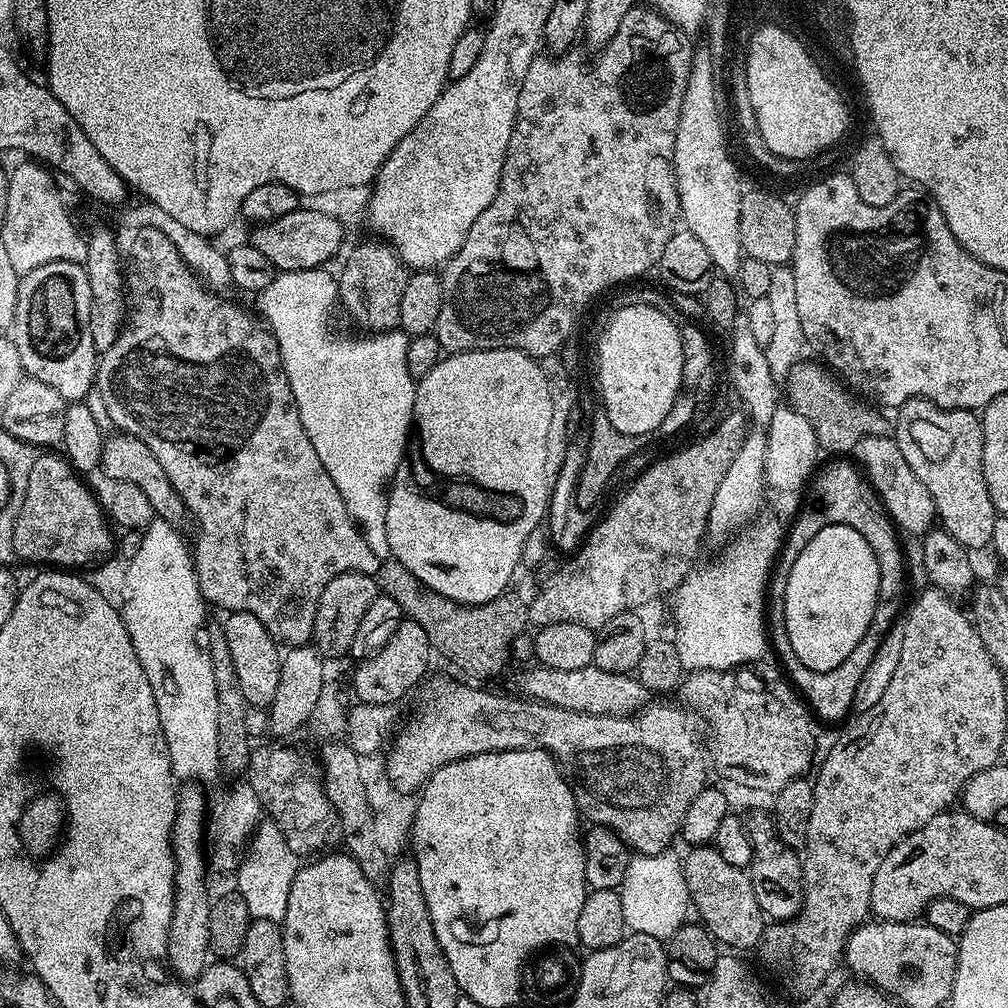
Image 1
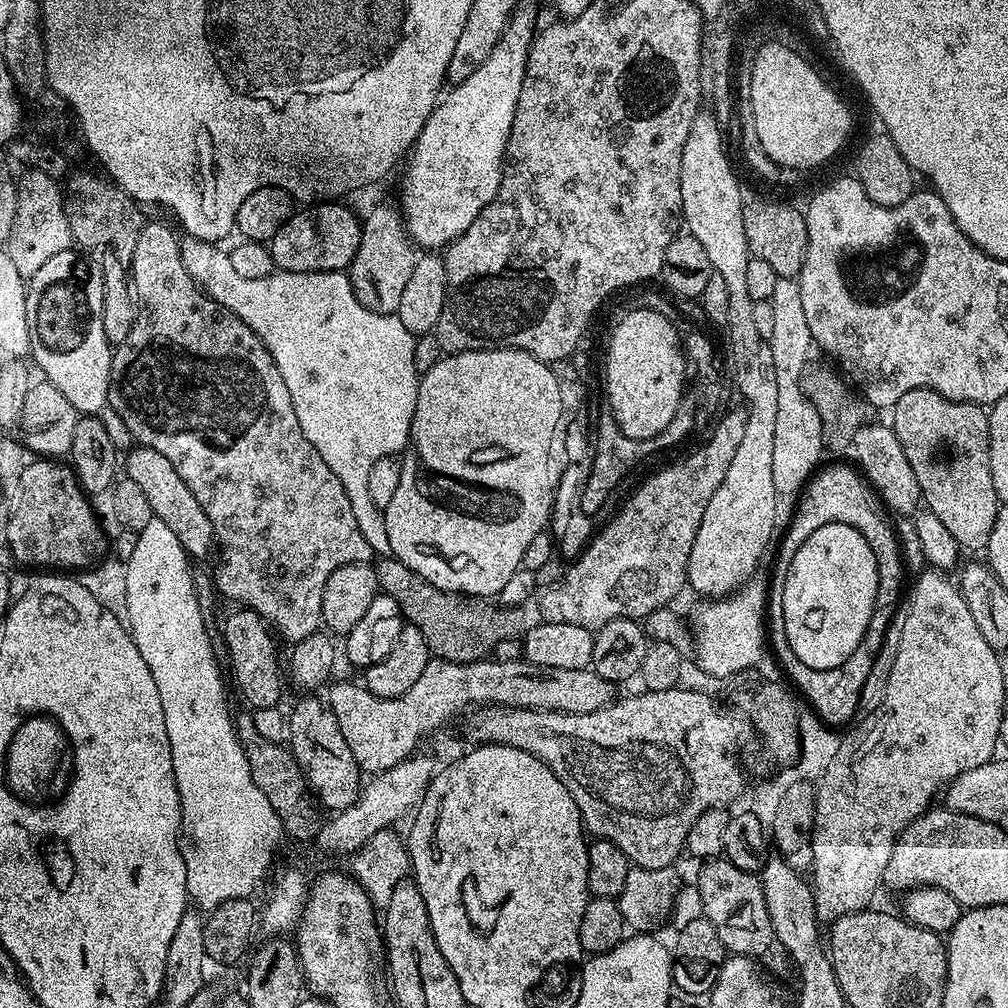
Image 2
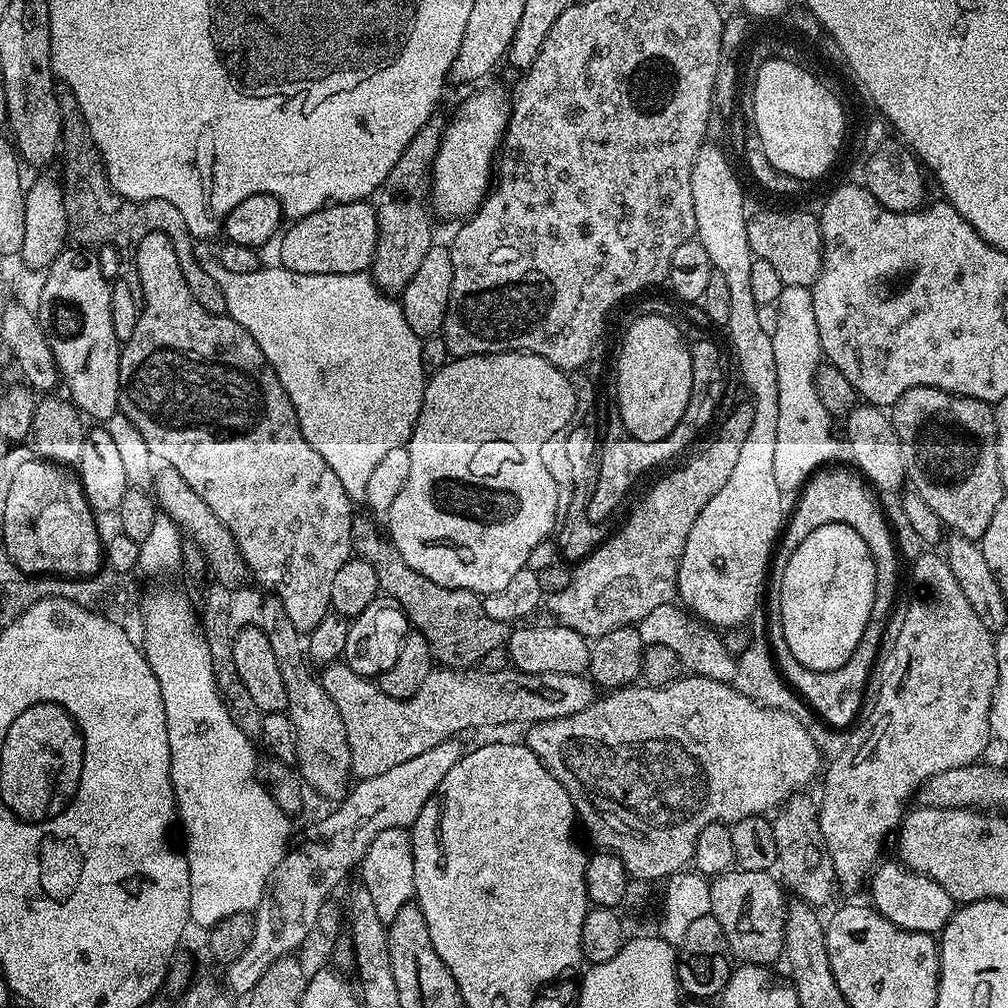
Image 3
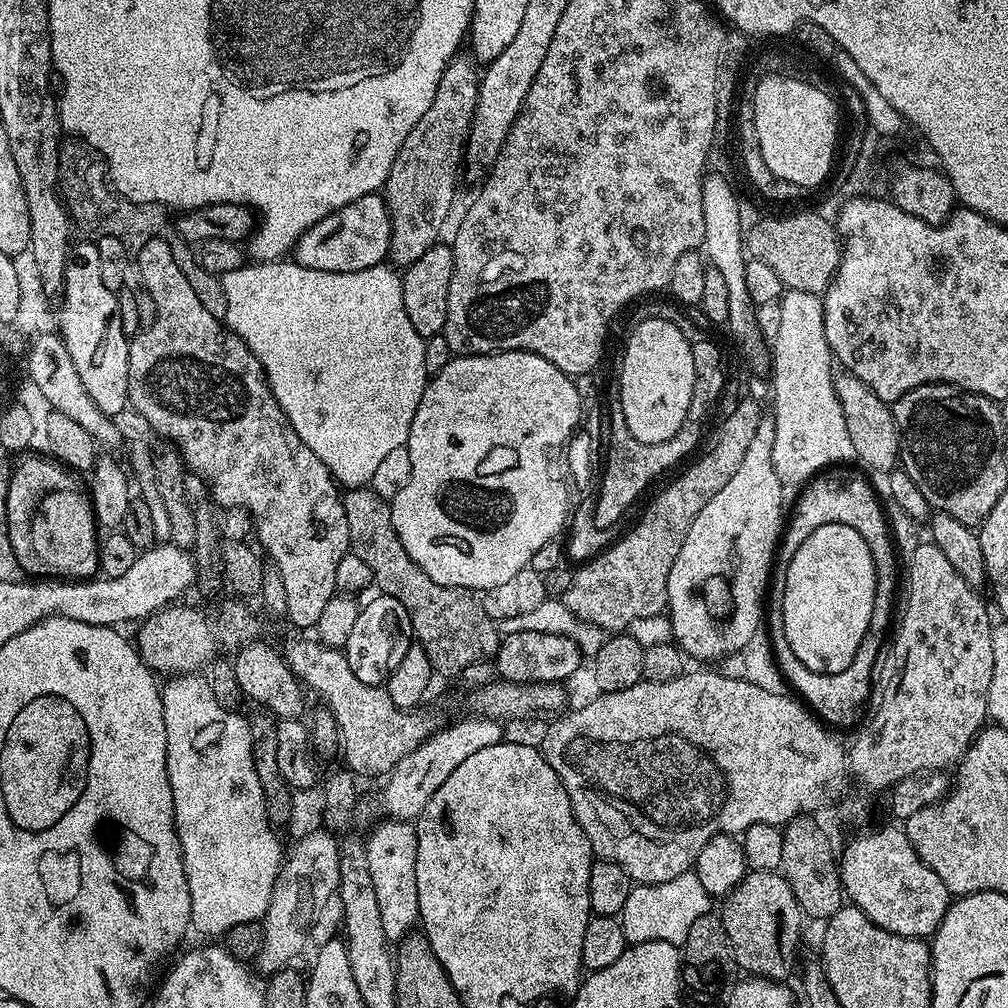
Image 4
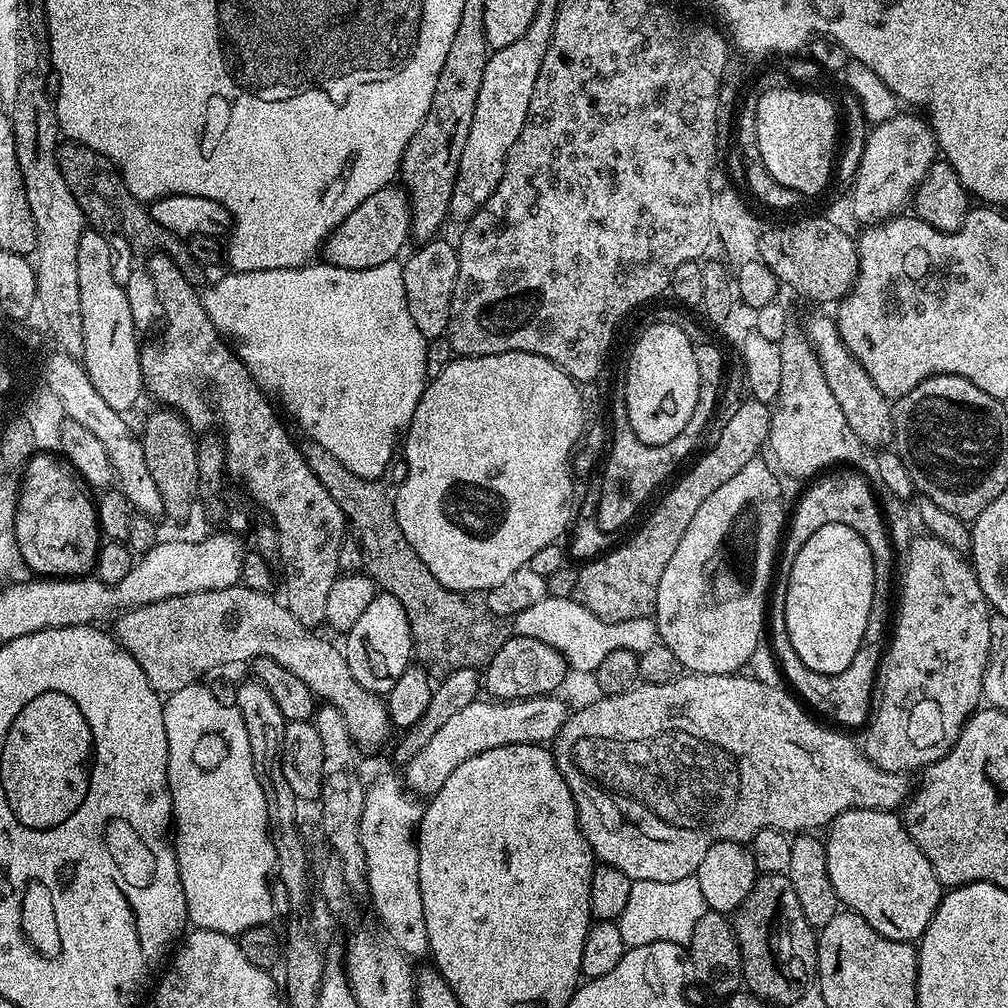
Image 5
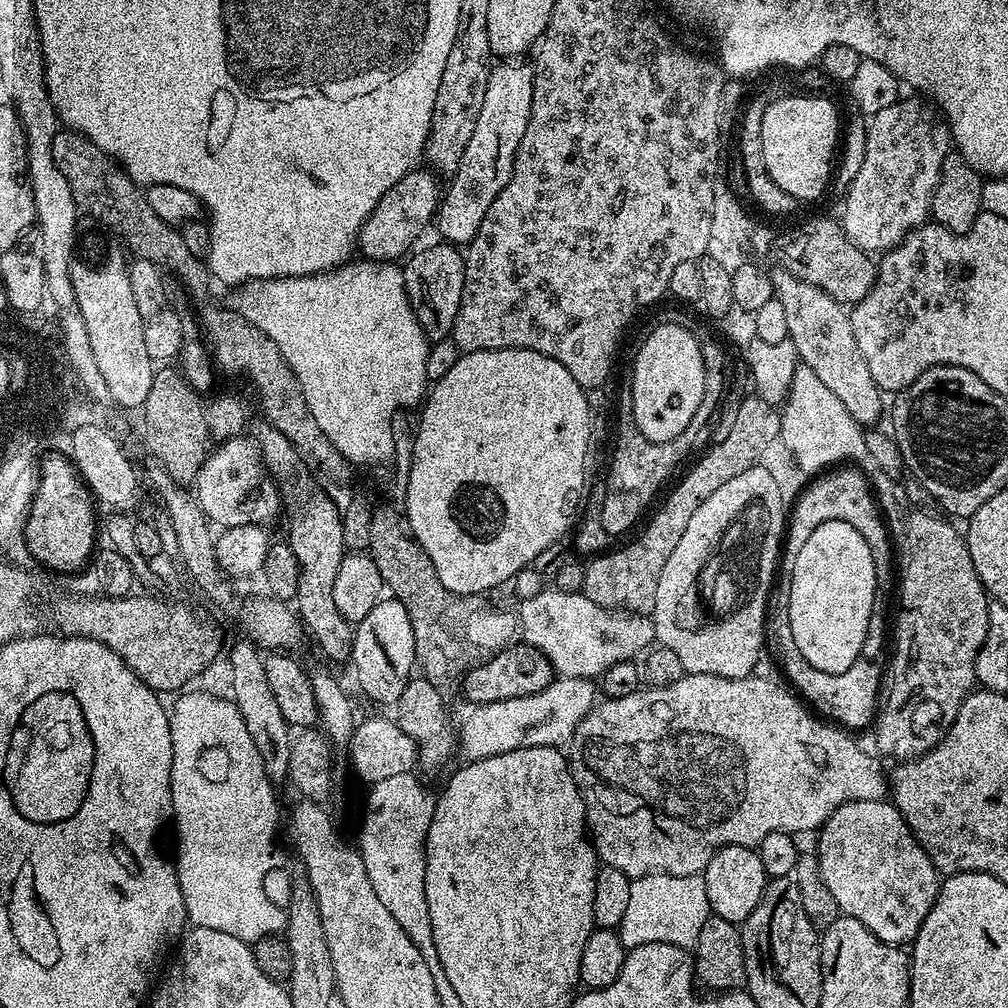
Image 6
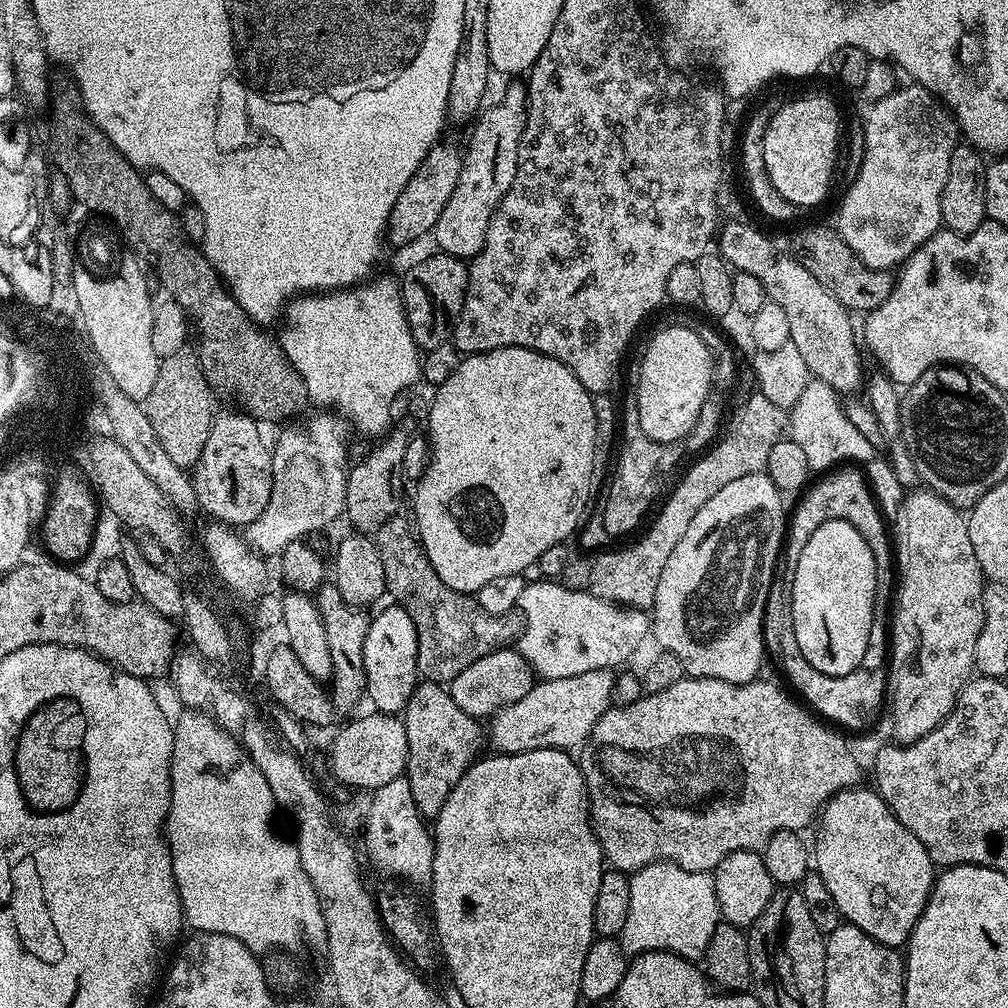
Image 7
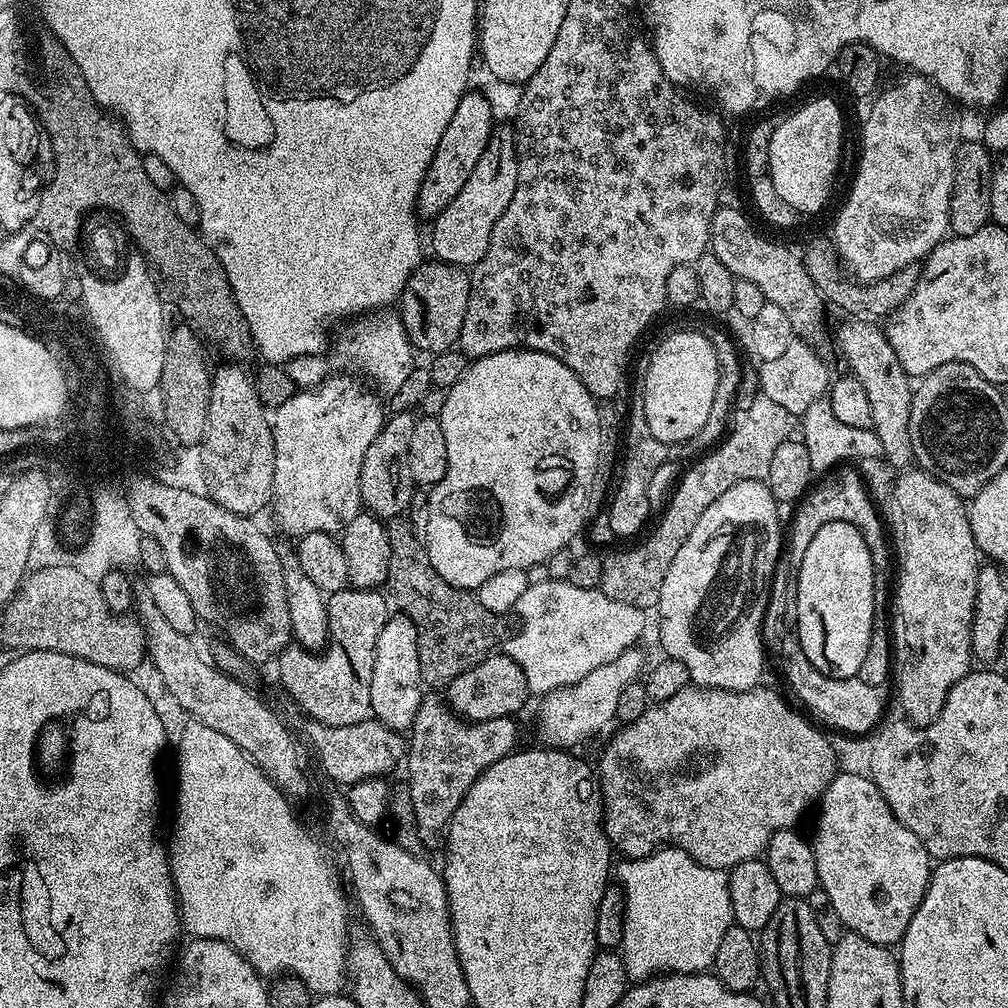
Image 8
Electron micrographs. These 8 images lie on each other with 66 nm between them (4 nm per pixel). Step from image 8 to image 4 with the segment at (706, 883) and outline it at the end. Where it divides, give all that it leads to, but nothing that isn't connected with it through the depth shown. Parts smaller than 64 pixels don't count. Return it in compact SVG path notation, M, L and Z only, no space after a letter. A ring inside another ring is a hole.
M695 871L683 872L678 874L678 878L670 878L670 882L636 884L618 919L629 945L657 940L683 946L686 934L690 934L690 926L694 926L695 920L702 918L702 914L709 912L708 903L708 892L702 890L702 882L698 882Z

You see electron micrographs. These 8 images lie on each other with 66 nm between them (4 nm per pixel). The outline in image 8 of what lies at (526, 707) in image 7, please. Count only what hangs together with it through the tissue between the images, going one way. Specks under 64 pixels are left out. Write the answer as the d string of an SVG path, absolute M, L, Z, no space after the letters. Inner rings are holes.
M636 646L630 647L618 654L614 662L606 662L606 666L590 670L590 674L582 678L582 682L574 682L565 688L543 693L539 697L540 705L536 708L536 732L540 735L539 743L550 748L572 750L575 749L575 744L598 735L608 723L613 723L616 720L622 690L637 683L645 671L644 656L638 649Z

